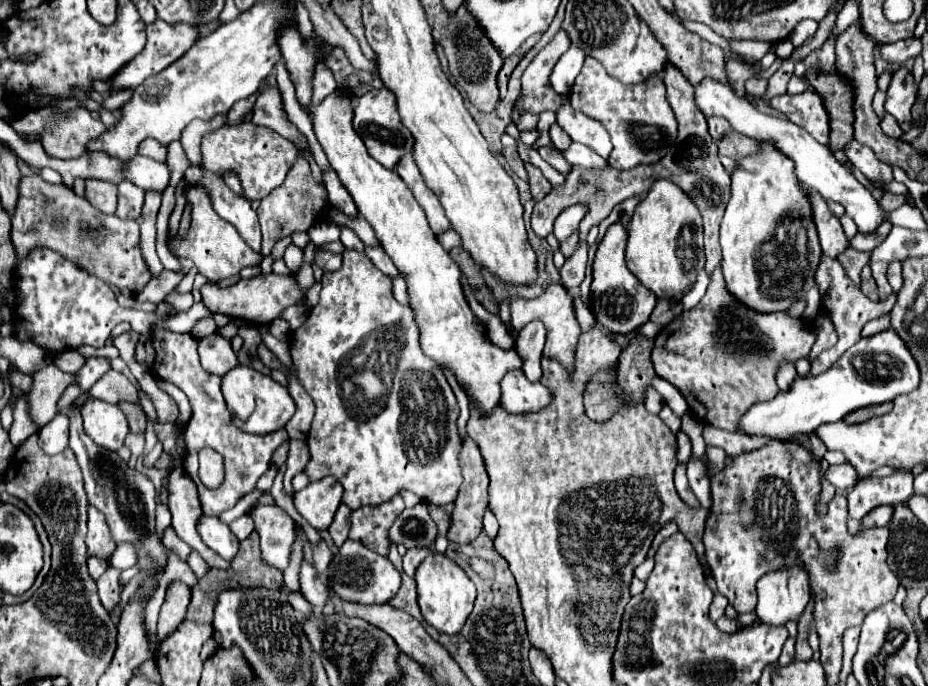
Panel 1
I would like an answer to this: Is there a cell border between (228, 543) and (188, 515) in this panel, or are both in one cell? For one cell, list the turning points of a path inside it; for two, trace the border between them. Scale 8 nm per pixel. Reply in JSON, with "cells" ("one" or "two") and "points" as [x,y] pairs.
{"cells":"two","points":[[202,515],[197,526],[202,541],[211,550],[219,554],[221,558],[231,563]]}

